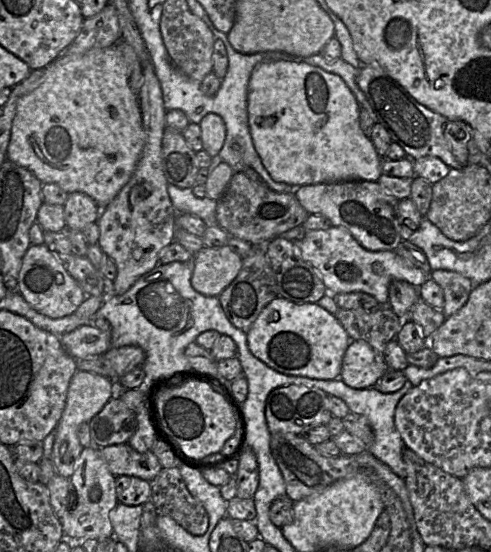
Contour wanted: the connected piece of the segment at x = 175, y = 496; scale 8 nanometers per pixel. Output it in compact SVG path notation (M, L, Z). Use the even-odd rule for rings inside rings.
M179 464L172 468L162 468L150 481L150 486L150 501L158 515L171 517L194 536L206 533L209 525L208 513L187 489Z

